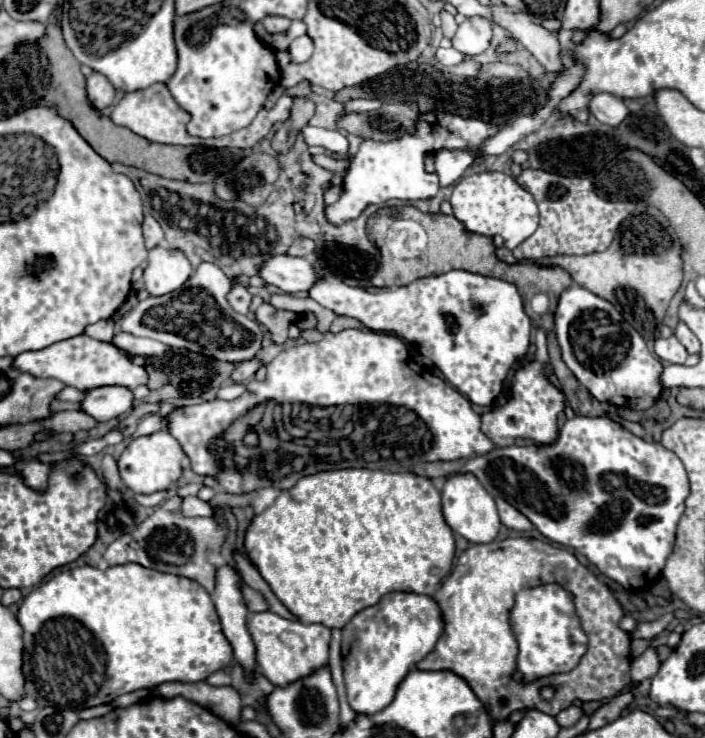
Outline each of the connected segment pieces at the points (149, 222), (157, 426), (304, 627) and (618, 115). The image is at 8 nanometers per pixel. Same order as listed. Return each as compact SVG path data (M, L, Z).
M146 216L146 218L144 218L142 230L144 230L144 244L146 244L148 250L152 250L152 248L156 248L158 244L162 244L164 232L162 232L160 224L158 224L152 216Z
M152 414L152 416L146 416L140 420L136 432L134 432L134 438L136 436L142 436L142 434L154 434L162 428L168 428L168 418L166 416L158 416L158 414Z
M266 610L250 616L248 632L256 644L256 660L260 672L274 686L284 688L284 684L292 684L292 680L300 680L300 676L310 676L316 672L316 668L324 668L324 664L328 664L330 628L322 624L302 624L298 620L286 620Z
M600 92L592 96L588 108L596 120L608 126L618 126L628 116L628 108L624 106L624 102L618 96L612 96L608 92Z

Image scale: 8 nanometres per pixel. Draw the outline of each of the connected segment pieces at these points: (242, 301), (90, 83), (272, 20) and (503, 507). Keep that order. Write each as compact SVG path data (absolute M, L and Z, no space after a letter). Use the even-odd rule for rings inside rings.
M234 282L234 288L232 288L232 292L228 294L228 302L232 304L232 308L234 308L236 312L240 312L240 314L248 314L248 312L250 312L250 310L248 310L250 300L252 300L252 296L248 294L248 290Z
M92 72L86 78L86 92L88 92L88 100L96 110L104 110L106 106L110 106L116 96L116 90L100 72Z
M266 16L266 18L262 20L262 24L264 24L264 28L272 34L272 32L284 32L284 30L288 30L290 20L284 18L284 16Z
M496 498L496 506L498 506L498 514L500 514L500 520L506 528L512 528L512 530L530 530L532 528L532 522L520 514L512 504L508 504L506 500L502 498Z

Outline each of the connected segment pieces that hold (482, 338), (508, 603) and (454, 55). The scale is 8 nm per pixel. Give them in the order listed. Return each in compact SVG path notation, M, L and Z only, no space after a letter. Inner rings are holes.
M466 270L418 278L408 286L380 292L352 288L332 274L324 274L308 296L338 316L356 318L374 332L390 332L414 344L460 394L478 406L490 406L500 396L508 372L526 358L530 348L532 322L524 312L518 288Z
M506 538L506 540L496 540L490 544L474 544L466 548L452 574L442 582L440 590L432 596L434 602L440 606L442 616L444 616L444 634L436 642L436 648L416 664L418 670L450 670L464 678L468 686L474 690L478 700L486 706L490 716L494 720L508 720L508 716L514 710L524 710L524 708L536 708L544 714L556 716L564 708L568 708L574 700L608 700L614 698L628 682L630 682L630 634L618 628L620 618L624 616L618 600L614 594L586 568L582 566L576 556L568 550L554 548L548 542L536 540L536 538ZM542 582L558 582L566 590L574 594L576 602L576 612L580 618L580 624L588 636L588 652L580 660L580 664L570 672L570 674L554 674L546 676L534 684L520 684L512 680L512 672L516 668L516 654L518 646L510 630L508 622L508 610L514 604L514 594L518 594L526 586L536 586ZM552 686L554 688L554 698L552 700L542 700L540 690Z
M438 48L436 60L438 60L440 64L454 66L454 64L460 64L460 62L464 60L464 56L462 56L458 50L454 50L454 48Z

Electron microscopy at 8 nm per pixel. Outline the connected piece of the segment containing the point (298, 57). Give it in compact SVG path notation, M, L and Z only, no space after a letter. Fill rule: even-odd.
M304 34L304 36L296 38L296 40L290 44L288 54L290 54L290 58L292 58L292 62L294 62L294 64L302 64L304 60L308 60L308 58L312 56L312 50L314 50L312 40Z

